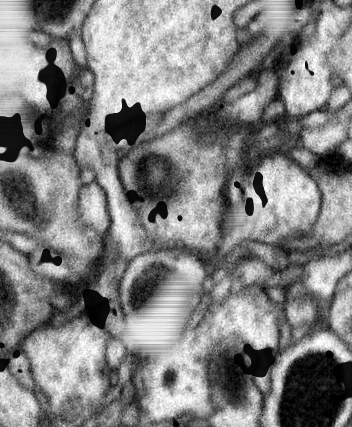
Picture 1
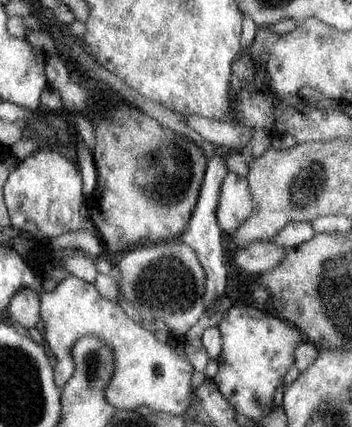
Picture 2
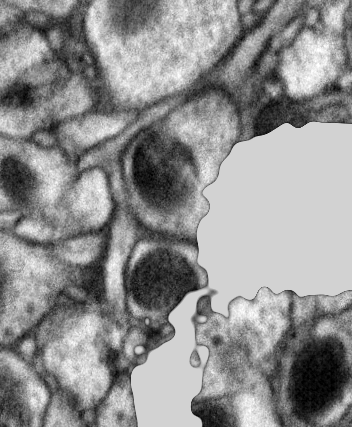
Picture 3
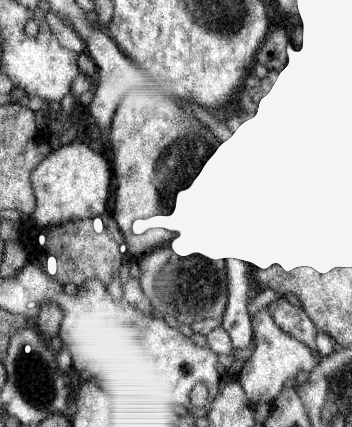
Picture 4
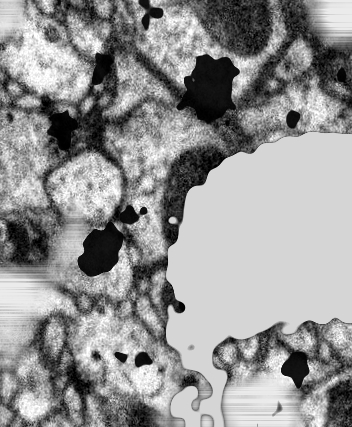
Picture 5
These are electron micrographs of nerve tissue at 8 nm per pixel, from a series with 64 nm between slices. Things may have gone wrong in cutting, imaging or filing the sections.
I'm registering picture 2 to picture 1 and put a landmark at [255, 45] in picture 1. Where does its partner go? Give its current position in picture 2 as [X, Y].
[68, 36]

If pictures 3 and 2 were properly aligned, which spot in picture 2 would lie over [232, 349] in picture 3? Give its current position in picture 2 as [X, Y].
[99, 357]

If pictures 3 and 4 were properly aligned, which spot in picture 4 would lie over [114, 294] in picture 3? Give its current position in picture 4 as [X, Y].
[237, 294]

